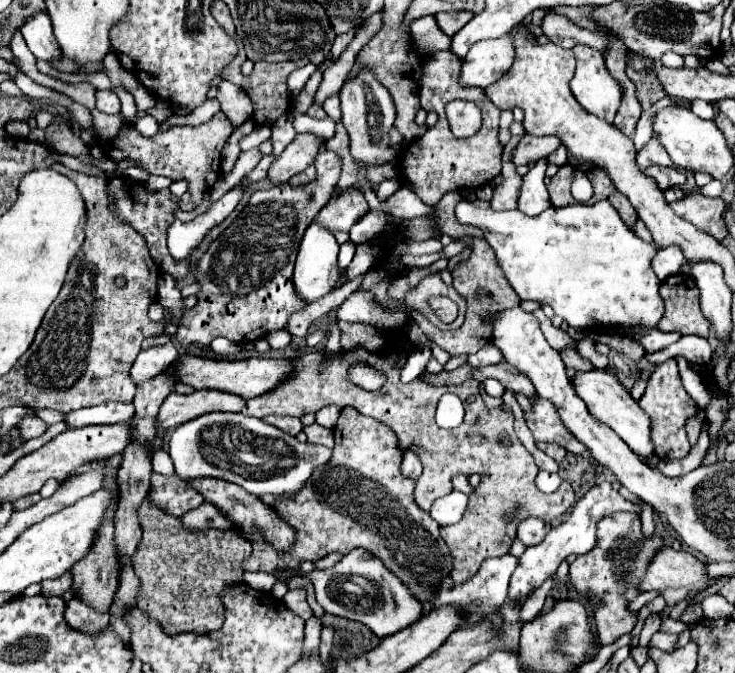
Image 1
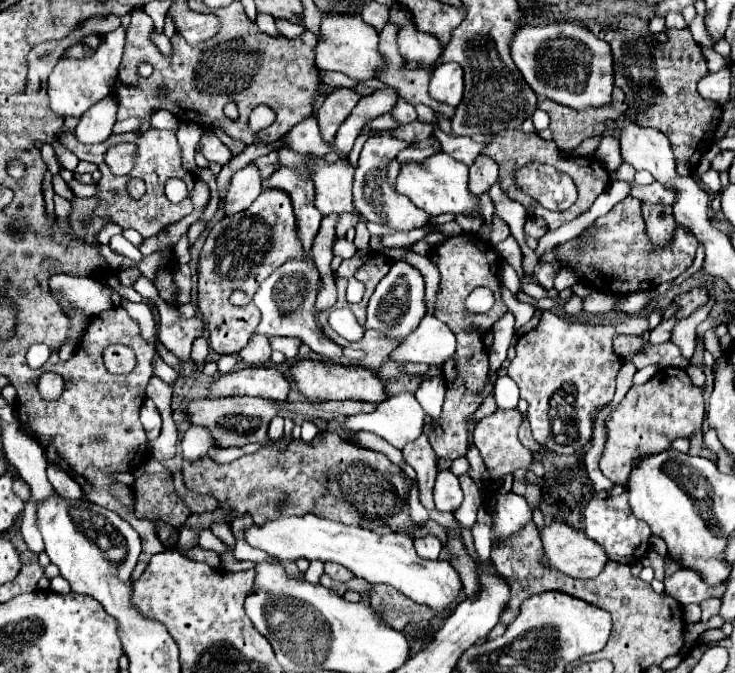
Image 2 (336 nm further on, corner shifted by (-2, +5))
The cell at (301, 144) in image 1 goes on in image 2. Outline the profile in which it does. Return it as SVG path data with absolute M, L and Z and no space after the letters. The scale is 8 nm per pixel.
M254 163L236 171L230 183L230 191L226 191L226 197L224 197L226 215L248 209L252 201L260 195L260 191L262 191L262 177Z

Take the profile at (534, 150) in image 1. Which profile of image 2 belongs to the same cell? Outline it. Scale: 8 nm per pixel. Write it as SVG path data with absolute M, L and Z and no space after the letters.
M478 155L478 159L470 167L470 191L474 195L482 195L494 185L496 179L498 179L498 163L488 155Z

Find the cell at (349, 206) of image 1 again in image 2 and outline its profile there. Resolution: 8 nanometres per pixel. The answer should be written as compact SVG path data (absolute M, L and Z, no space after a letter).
M340 215L338 223L336 223L336 237L344 237L346 231L350 227L356 227L360 223L360 217L358 215Z

